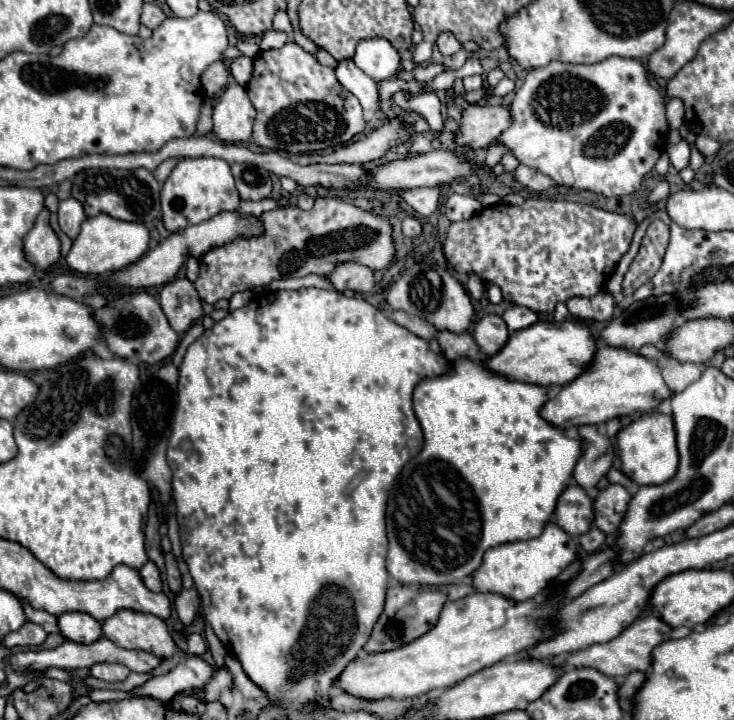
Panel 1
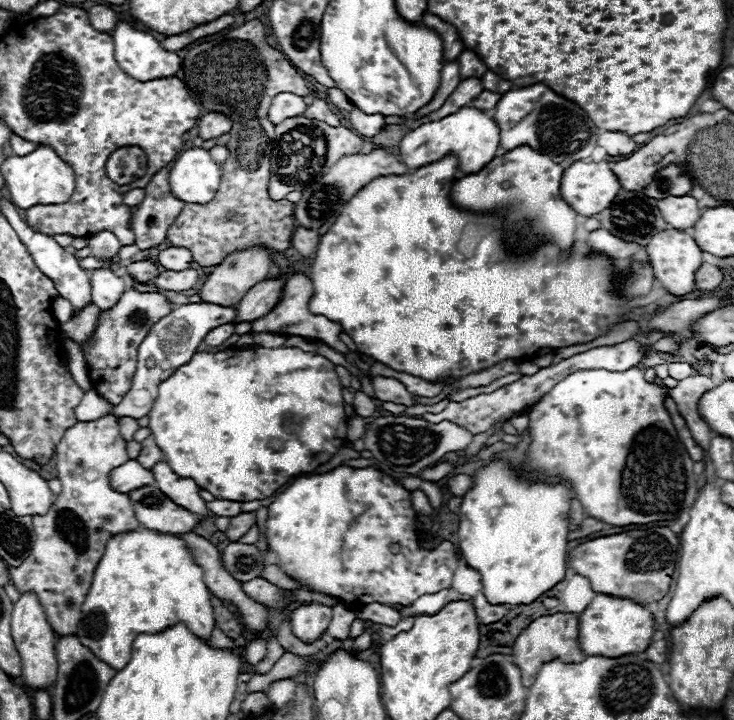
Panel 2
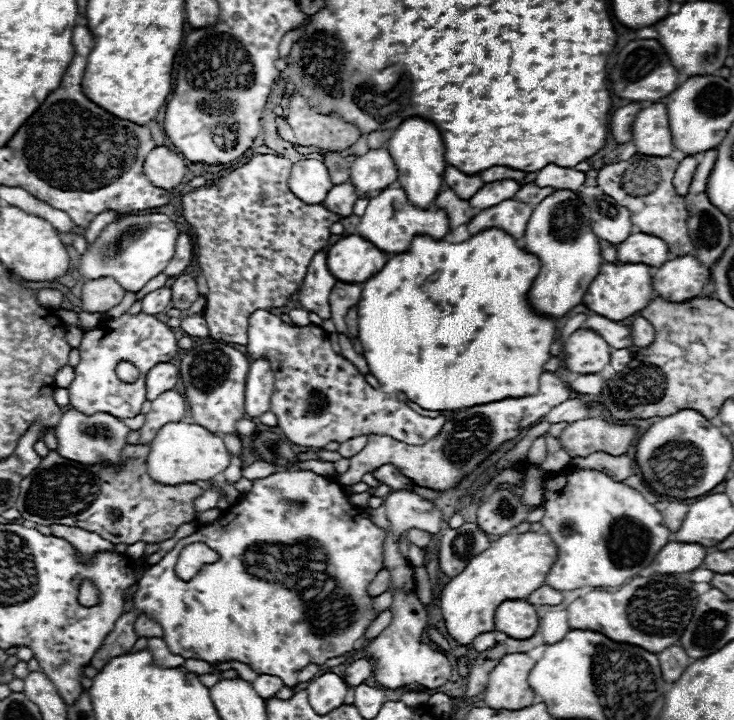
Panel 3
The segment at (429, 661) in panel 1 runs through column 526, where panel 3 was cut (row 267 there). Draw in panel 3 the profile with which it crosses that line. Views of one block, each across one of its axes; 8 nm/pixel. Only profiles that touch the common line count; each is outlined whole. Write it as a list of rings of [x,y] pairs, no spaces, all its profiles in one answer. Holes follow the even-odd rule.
[[[602,264],[598,276],[592,280],[584,294],[584,306],[600,316],[610,316],[610,320],[624,320],[646,308],[654,300],[650,266],[646,264]]]

